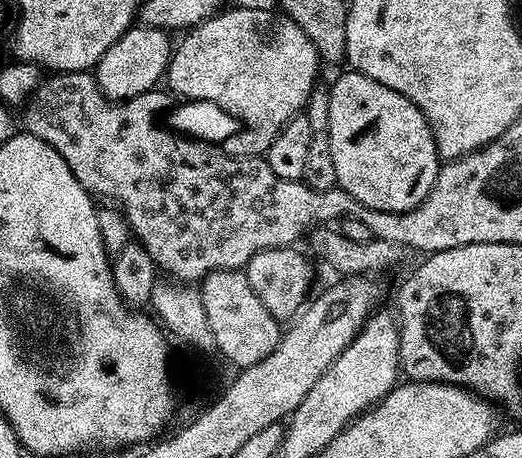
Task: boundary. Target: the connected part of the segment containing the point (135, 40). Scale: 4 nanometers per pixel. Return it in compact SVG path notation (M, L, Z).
M134 25L103 53L103 57L97 62L95 74L99 89L105 94L106 99L124 101L142 95L145 91L154 90L157 83L166 78L169 69L169 58L173 56L174 44L169 43L170 32L151 29Z

